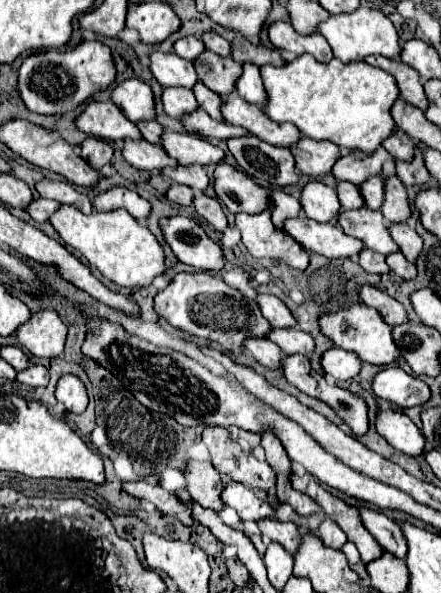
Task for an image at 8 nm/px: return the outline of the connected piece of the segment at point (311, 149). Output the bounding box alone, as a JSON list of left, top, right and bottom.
[289,137,341,177]

